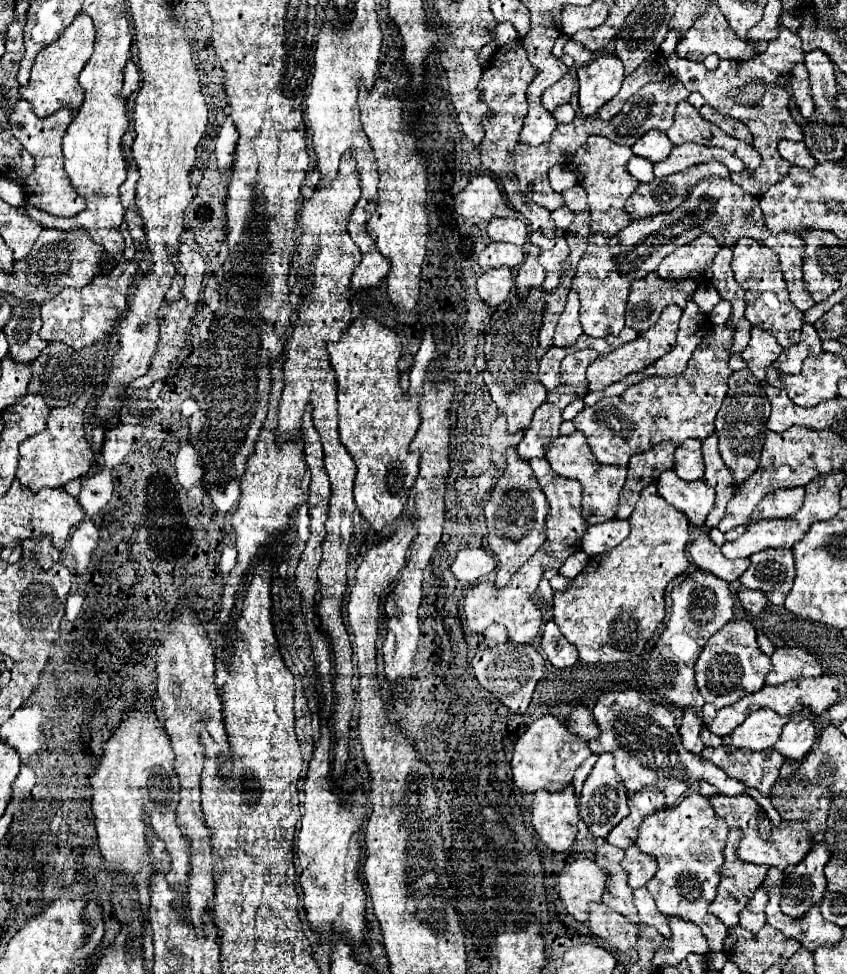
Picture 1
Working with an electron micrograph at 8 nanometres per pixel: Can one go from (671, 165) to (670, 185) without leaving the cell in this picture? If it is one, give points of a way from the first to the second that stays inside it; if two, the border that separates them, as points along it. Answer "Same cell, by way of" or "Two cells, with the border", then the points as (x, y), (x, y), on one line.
Two cells, with the border (655, 178), (671, 176), (672, 174), (690, 169), (696, 164), (713, 161), (725, 164), (731, 173)

